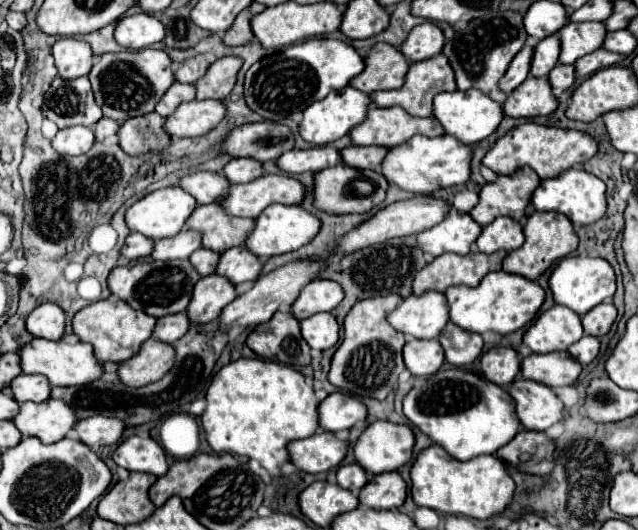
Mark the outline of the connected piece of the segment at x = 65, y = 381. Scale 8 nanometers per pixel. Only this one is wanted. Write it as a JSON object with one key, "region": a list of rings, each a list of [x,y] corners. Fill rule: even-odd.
{"region":[[[33,339],[29,345],[23,345],[19,351],[23,373],[39,373],[49,379],[51,385],[69,387],[69,385],[85,385],[95,381],[101,375],[101,363],[93,355],[93,347],[89,343],[65,343],[65,341],[47,341]]]}

